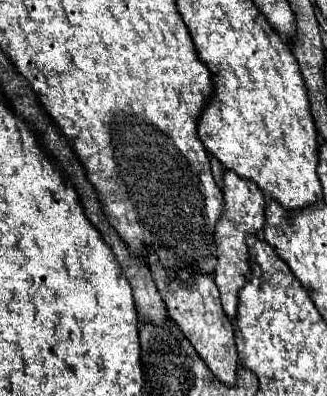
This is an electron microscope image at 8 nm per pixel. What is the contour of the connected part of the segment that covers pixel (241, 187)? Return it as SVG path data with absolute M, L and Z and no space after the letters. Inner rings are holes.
M233 171L223 173L223 199L225 199L225 211L219 217L219 223L215 225L215 245L217 245L217 267L215 267L215 283L221 293L221 305L225 315L235 321L237 315L237 301L239 301L239 289L243 283L247 283L247 277L251 273L249 269L249 255L245 239L247 235L259 233L259 229L265 223L265 195L263 191L251 183L249 179L243 179L235 175Z

